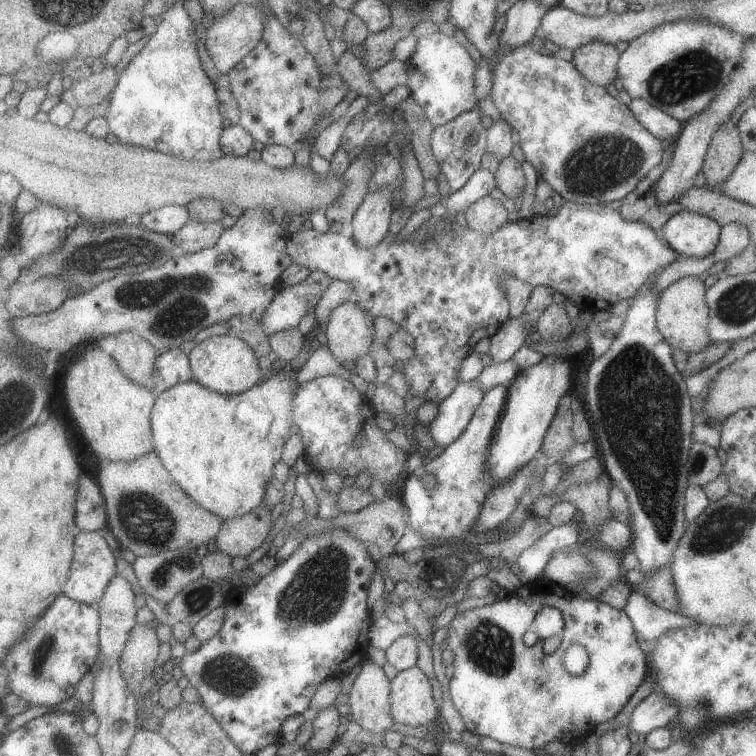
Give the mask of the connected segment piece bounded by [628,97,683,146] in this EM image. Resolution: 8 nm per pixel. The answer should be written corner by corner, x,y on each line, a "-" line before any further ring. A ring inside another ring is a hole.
634,97
631,99
628,110
639,125
665,146
673,146
683,124
643,100

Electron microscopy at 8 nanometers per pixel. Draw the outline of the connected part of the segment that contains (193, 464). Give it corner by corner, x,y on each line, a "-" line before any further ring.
300,369
293,374
287,374
283,370
273,373
270,377
266,377
264,381
245,393
218,394
191,380
190,382
169,388
166,392
157,395
154,407
155,414
152,414
153,430
155,430
155,446
157,446
155,450
159,452
159,456
163,458
163,464
171,470
171,474
175,474
175,480
179,482
179,486
183,486
183,491
187,495
191,494
191,499
195,498
194,502
199,502
203,508
207,508
213,514
218,515
223,521
246,516
253,510
256,510
261,504
264,504
266,490
270,486
270,481
274,478
273,468
275,468
277,462
281,461
281,450
283,450
285,442
296,431
294,424
294,399
298,396
299,385
296,384
296,374
299,371

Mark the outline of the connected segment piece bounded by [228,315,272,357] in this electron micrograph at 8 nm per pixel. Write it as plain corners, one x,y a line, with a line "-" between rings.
233,316
229,322
230,332
228,335
242,339
254,348
257,357
271,355
272,345
270,336
265,333
259,321
249,316

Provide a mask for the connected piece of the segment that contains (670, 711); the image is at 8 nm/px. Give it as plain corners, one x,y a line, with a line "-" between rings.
654,692
633,708
627,728
636,735
647,734
651,730
676,724
677,716
678,707
662,693

